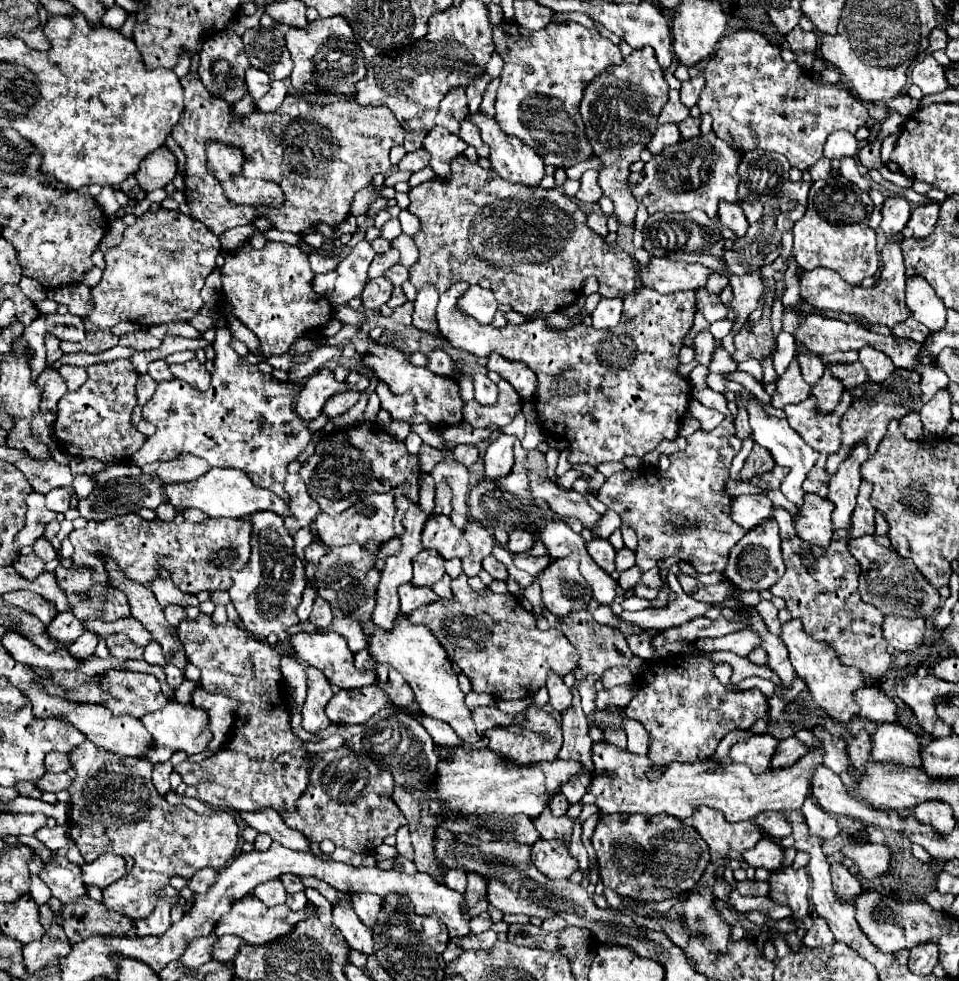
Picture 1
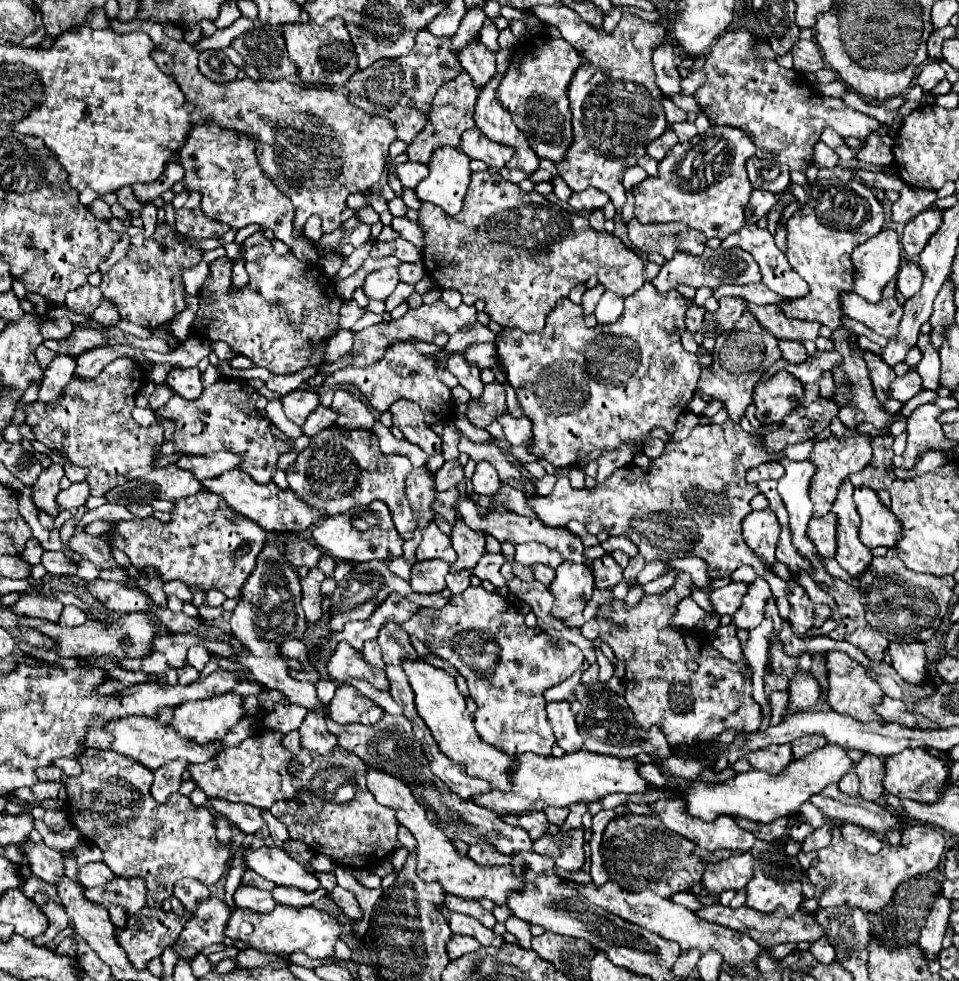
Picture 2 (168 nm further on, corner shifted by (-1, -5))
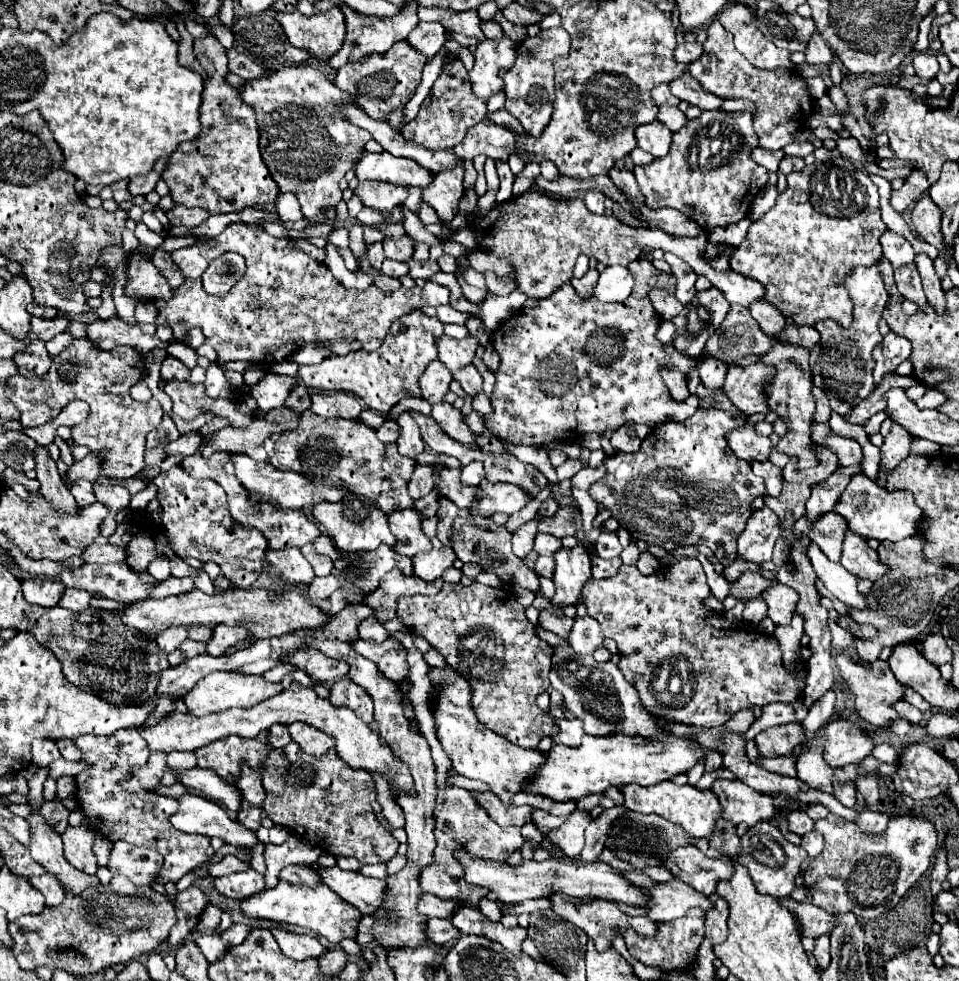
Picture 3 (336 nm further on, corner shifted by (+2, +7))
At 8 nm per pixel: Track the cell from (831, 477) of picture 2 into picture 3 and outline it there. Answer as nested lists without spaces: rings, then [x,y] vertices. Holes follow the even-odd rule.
[[[827,446],[815,448],[815,456],[819,458],[819,464],[809,470],[797,468],[797,458],[791,458],[787,466],[783,468],[783,492],[777,498],[765,496],[765,504],[783,520],[783,514],[787,510],[793,510],[795,518],[805,516],[805,502],[811,496],[811,490],[815,484],[825,482],[839,466],[839,458],[833,450]]]

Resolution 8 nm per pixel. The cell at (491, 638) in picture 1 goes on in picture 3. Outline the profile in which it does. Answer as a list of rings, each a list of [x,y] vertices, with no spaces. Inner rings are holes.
[[[445,582],[441,592],[435,596],[401,596],[397,618],[407,624],[417,636],[423,636],[433,648],[437,648],[447,664],[455,668],[471,686],[471,706],[489,730],[501,734],[511,744],[521,748],[537,748],[541,738],[555,734],[555,722],[551,722],[537,706],[537,694],[543,694],[549,688],[549,670],[553,660],[553,648],[537,636],[537,626],[525,618],[525,608],[517,602],[513,594],[505,590],[493,590],[479,582],[471,586],[449,584]]]

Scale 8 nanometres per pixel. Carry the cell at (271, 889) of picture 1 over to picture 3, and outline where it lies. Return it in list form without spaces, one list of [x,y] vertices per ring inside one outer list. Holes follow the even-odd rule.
[[[249,868],[245,872],[215,878],[215,888],[229,898],[243,900],[243,898],[249,898],[251,894],[263,892],[265,890],[265,878],[263,878],[263,874]]]

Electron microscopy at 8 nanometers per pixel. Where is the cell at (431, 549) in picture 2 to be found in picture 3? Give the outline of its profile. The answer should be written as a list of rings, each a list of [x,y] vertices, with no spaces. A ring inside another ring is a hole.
[[[399,510],[389,516],[389,526],[391,532],[397,538],[395,552],[403,556],[415,556],[419,552],[429,552],[431,550],[431,538],[425,536],[421,528],[423,516],[419,510]]]

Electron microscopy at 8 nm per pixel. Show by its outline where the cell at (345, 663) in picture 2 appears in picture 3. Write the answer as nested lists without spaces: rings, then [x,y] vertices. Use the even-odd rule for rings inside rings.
[[[387,638],[385,642],[377,644],[377,642],[371,642],[371,640],[355,640],[351,644],[351,648],[369,658],[377,668],[379,672],[393,680],[393,682],[399,682],[403,680],[407,674],[409,674],[409,666],[407,666],[407,650],[403,650],[401,642],[399,640],[393,640],[393,638]]]

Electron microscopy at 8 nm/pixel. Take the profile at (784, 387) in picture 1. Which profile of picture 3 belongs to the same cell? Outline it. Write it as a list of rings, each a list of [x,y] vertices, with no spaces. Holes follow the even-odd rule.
[[[757,362],[755,366],[729,366],[723,390],[743,414],[767,414],[767,386],[775,374],[777,368],[765,362]]]

